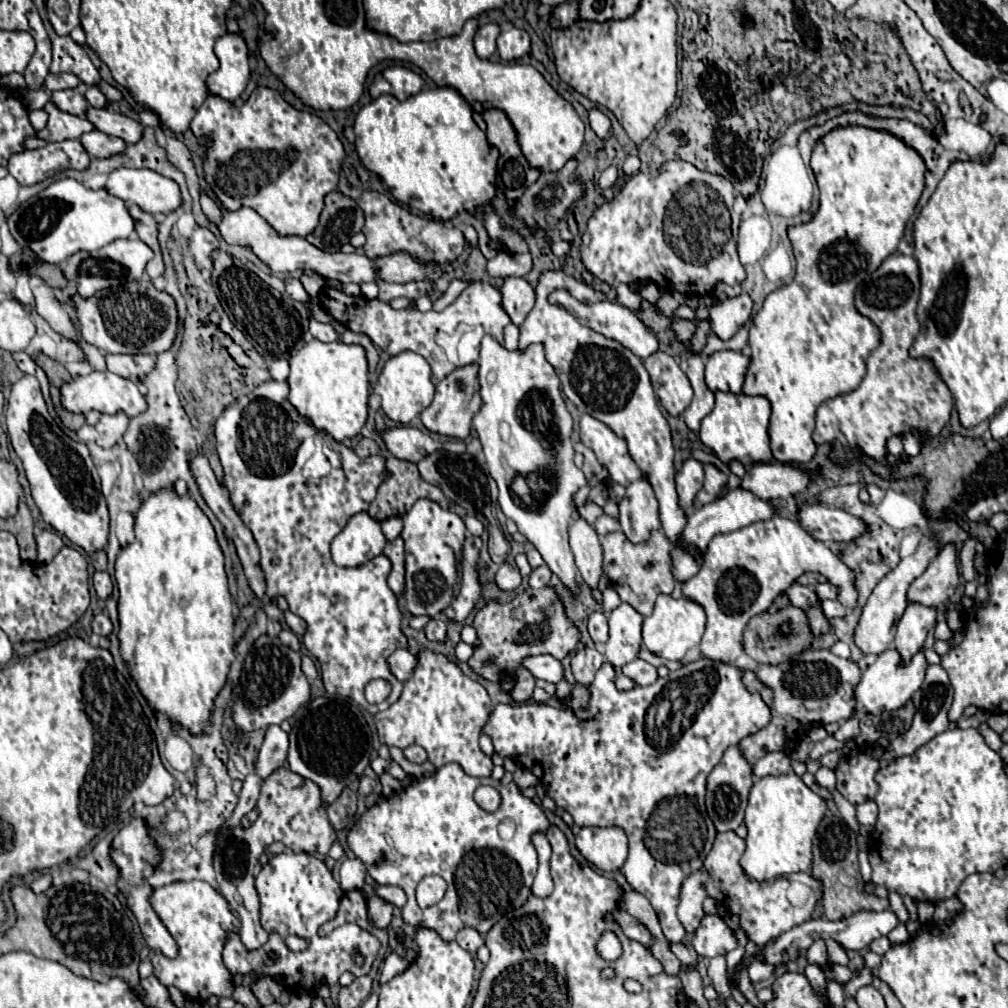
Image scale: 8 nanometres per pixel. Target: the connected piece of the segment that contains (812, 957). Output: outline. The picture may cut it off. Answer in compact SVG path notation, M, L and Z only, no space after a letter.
M816 941L816 943L812 945L812 949L810 949L808 955L806 955L806 961L808 961L810 965L816 965L816 963L818 963L818 967L822 967L822 969L826 969L828 965L832 965L824 941Z

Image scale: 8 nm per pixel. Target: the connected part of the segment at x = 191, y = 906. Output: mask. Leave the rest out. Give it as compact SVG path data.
M178 881L154 889L152 907L178 943L178 955L174 959L152 957L154 975L158 977L158 981L162 985L178 987L186 999L200 1003L212 995L232 995L234 981L232 973L224 967L222 949L230 933L238 933L240 919L232 913L222 893L204 881Z

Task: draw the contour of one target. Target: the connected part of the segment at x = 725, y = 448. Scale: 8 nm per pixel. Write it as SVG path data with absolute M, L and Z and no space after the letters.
M716 393L716 405L712 413L702 419L700 439L706 447L710 447L722 463L740 461L744 467L756 463L770 463L770 403L764 397L748 397L748 395L734 395L734 393Z

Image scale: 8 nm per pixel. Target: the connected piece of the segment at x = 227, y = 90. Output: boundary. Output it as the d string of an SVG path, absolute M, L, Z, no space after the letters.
M226 33L216 41L214 53L220 67L208 75L208 91L234 101L250 81L250 53L246 41L240 33Z

